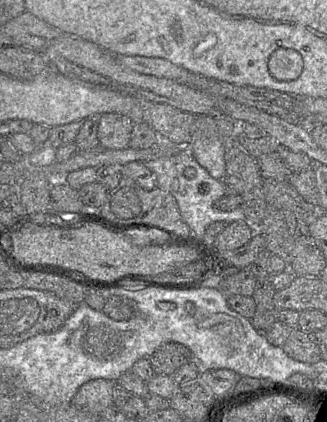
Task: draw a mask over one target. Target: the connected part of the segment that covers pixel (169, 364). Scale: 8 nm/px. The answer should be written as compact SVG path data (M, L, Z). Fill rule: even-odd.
M175 342L160 345L149 357L155 375L171 376L180 366L192 361L190 350Z

